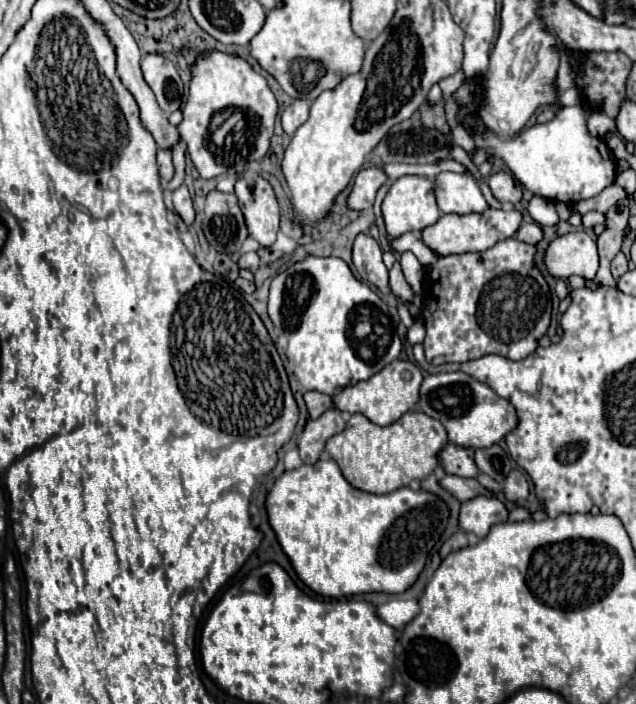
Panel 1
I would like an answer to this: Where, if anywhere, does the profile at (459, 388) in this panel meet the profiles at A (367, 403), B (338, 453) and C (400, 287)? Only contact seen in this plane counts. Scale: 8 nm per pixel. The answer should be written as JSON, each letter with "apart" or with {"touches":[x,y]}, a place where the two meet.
{"A":{"touches":[419,391]},"B":{"touches":[437,420]},"C":"apart"}

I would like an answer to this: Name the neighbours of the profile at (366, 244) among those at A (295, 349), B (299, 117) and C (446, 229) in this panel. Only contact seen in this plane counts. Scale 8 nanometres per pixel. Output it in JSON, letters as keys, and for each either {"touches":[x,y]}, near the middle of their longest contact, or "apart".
{"A":{"touches":[371,286]},"B":"apart","C":"apart"}

